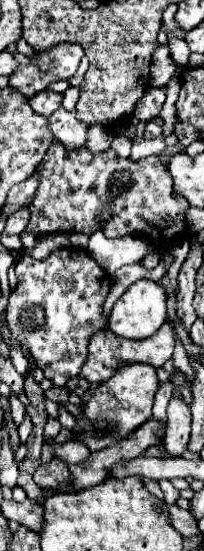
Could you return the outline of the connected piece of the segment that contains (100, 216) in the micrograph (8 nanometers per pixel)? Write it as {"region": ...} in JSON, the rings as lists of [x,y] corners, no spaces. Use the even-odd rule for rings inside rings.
{"region":[[[52,143],[44,155],[44,161],[38,165],[38,189],[30,201],[30,223],[26,229],[34,235],[64,231],[90,235],[96,229],[102,229],[108,237],[140,233],[154,245],[154,249],[164,251],[186,231],[188,207],[188,201],[182,197],[172,197],[172,177],[168,177],[168,169],[164,169],[164,163],[158,157],[146,157],[134,163],[130,159],[120,159],[112,149],[92,155],[86,147],[68,151],[62,145]]]}

